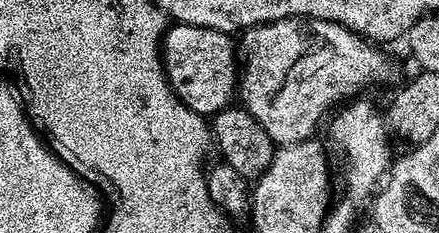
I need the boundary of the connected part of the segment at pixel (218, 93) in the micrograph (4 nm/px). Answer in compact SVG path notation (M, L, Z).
M172 24L162 39L164 74L172 90L186 108L213 116L233 105L238 94L238 46L220 30L190 24Z

